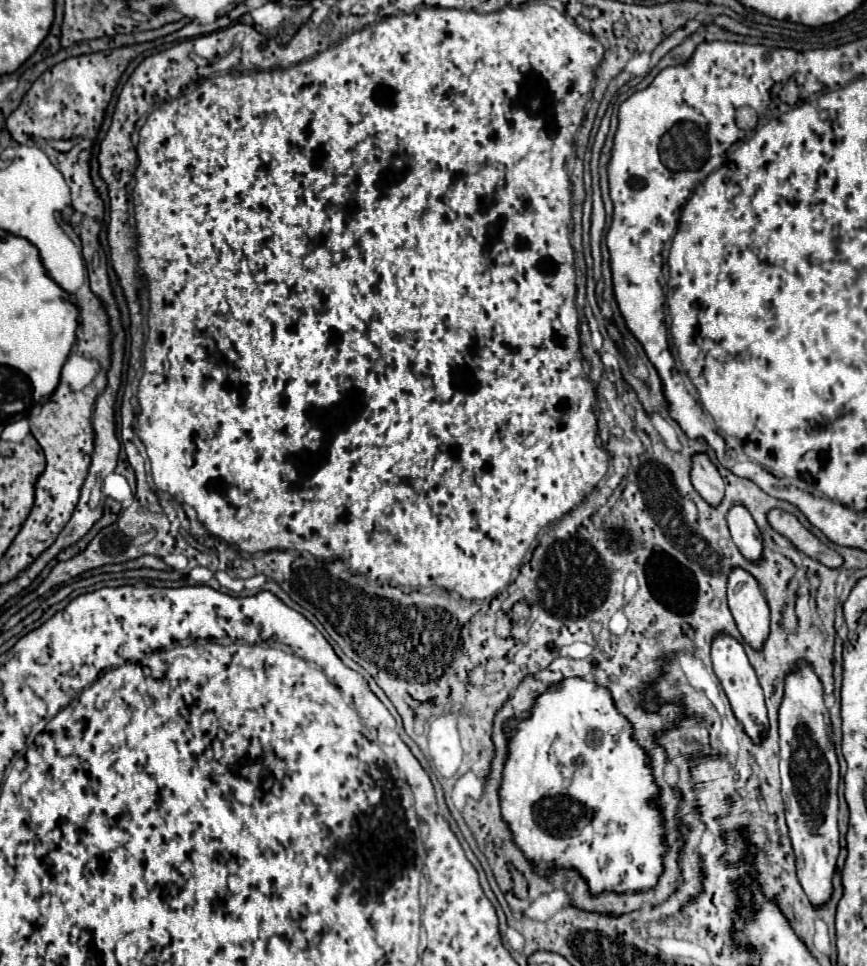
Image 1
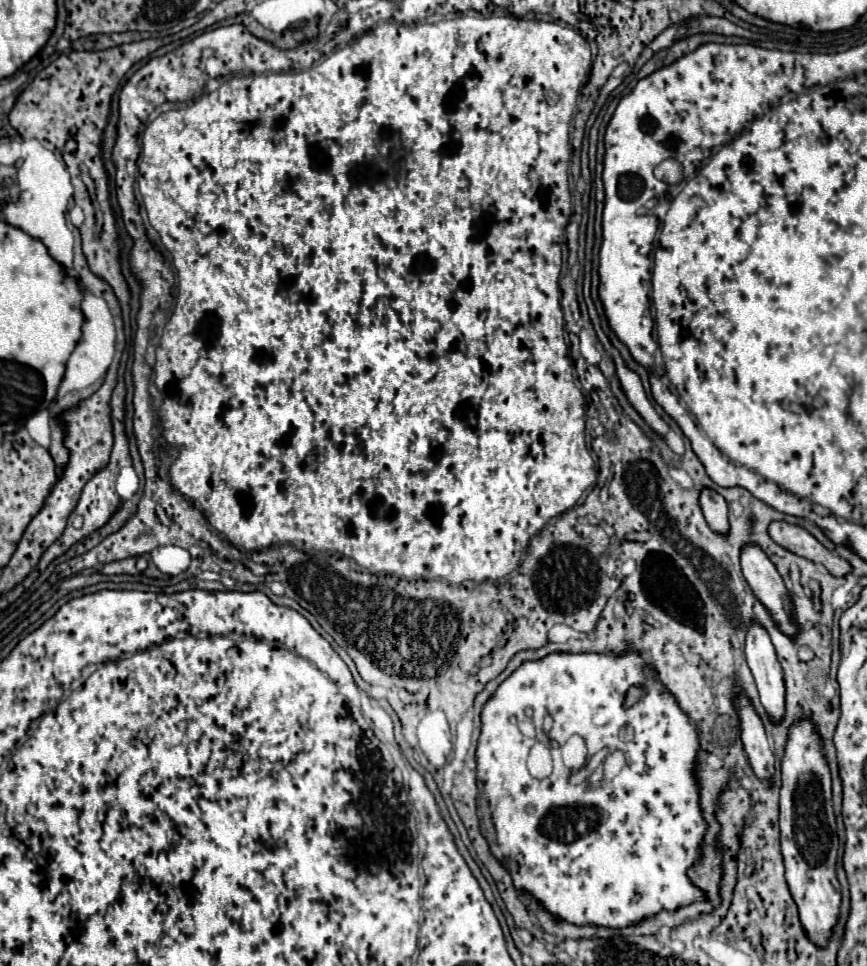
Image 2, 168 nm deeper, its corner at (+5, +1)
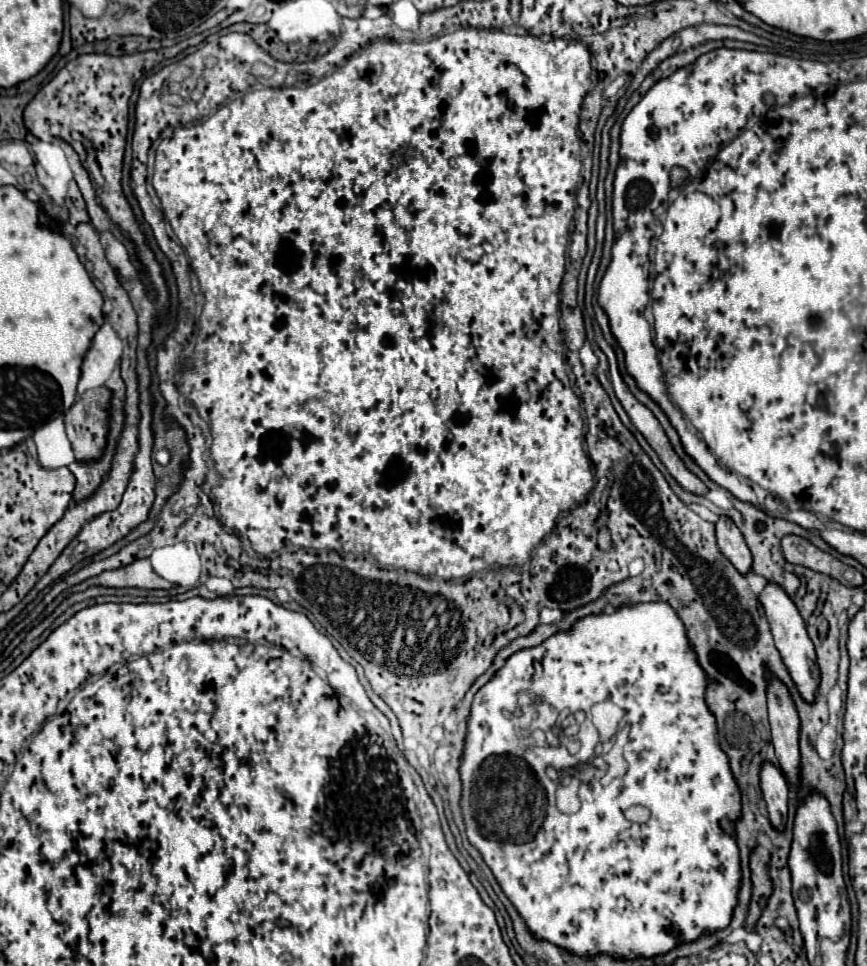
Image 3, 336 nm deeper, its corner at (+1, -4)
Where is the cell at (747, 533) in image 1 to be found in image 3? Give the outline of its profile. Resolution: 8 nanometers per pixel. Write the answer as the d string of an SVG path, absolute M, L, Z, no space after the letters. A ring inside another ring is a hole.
M766 583L766 587L760 593L760 603L762 603L764 611L766 611L766 619L770 623L770 629L772 629L774 641L776 641L776 649L780 651L784 665L788 667L800 695L806 701L812 701L814 693L816 693L816 687L820 683L820 671L818 671L818 665L816 665L814 645L812 645L812 641L810 641L810 637L806 633L804 619L800 617L798 607L794 605L794 601L788 597L788 593L782 587L776 587L776 583Z

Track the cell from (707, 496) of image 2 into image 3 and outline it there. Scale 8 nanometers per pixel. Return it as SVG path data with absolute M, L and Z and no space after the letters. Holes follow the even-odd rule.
M718 517L714 527L716 527L718 547L722 549L724 557L740 573L748 573L750 565L752 565L752 555L750 555L750 549L746 547L746 541L744 541L740 529L734 525L734 521L730 517Z

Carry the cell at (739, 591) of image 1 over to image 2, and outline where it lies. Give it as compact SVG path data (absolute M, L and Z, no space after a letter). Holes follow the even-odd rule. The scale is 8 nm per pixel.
M752 624L746 634L746 660L754 674L760 702L768 718L778 724L784 720L786 686L782 678L782 666L776 658L774 646L762 626Z

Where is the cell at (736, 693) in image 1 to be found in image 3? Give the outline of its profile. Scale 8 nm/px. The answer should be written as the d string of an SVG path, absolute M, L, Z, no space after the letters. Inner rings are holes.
M764 763L764 767L760 767L760 787L772 825L776 829L784 829L788 815L788 783L784 773L776 765Z

